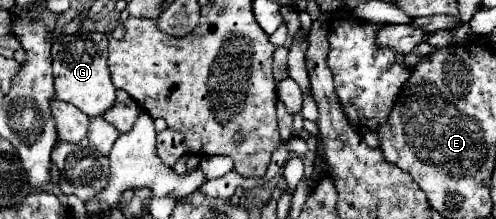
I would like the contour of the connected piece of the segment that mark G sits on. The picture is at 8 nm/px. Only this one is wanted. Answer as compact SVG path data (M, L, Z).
M78 30L60 40L54 58L54 88L58 100L74 104L86 116L102 116L116 104L116 88L108 70L108 38L102 32Z

